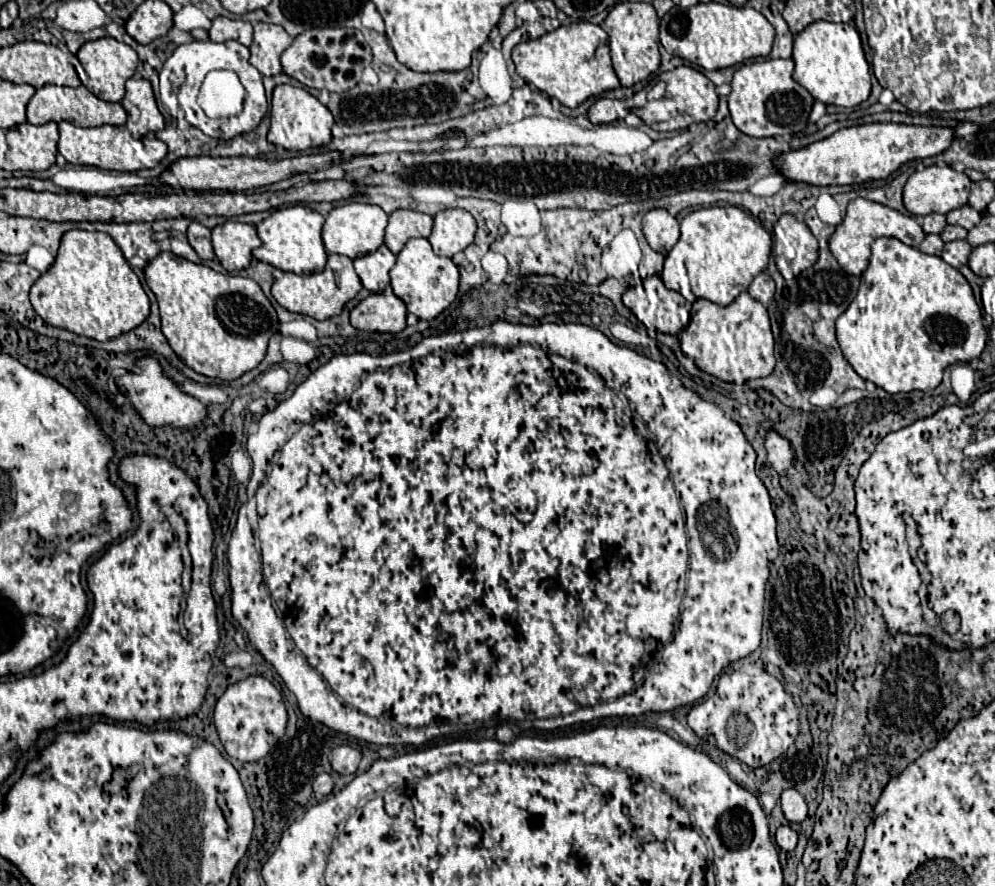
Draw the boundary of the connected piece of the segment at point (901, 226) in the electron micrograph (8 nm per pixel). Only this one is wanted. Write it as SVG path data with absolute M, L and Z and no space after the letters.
M855 198L847 206L847 214L845 214L843 222L835 228L833 236L829 238L829 250L831 250L831 254L835 256L835 260L839 262L839 266L847 274L861 276L865 272L865 268L847 268L847 258L851 256L851 260L855 260L857 266L863 266L863 262L869 264L869 258L871 258L869 246L871 246L871 242L875 238L881 238L881 236L893 236L893 238L897 238L903 244L909 244L913 248L917 248L925 238L923 228L919 226L919 220L915 220L913 216L905 216L905 214L893 210L893 208L887 208L883 204L871 202L867 198Z

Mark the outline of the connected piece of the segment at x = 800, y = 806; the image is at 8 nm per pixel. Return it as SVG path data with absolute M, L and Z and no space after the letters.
M789 788L789 790L783 790L781 794L781 810L783 810L783 816L789 820L789 822L803 822L807 818L807 804L805 804L805 798Z

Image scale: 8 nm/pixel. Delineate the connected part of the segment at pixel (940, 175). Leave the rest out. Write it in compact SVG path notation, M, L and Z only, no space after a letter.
M933 164L933 166L927 166L923 170L917 170L909 176L909 180L903 188L903 202L905 202L905 208L913 216L927 216L933 212L947 214L947 212L967 204L969 188L971 188L971 180L963 172L957 172L951 166Z

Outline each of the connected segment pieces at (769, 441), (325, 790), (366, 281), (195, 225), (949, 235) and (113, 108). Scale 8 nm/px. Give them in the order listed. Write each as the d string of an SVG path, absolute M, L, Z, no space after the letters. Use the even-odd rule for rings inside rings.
M767 428L765 450L767 450L767 462L769 462L769 466L779 476L785 476L787 470L795 466L795 450L793 450L791 442L785 436L781 436L775 428Z
M319 774L317 778L315 778L315 782L313 782L313 792L315 792L315 796L317 798L323 798L323 796L327 796L327 794L331 794L331 790L333 790L333 780L331 780L331 776L329 774Z
M381 246L377 252L355 260L355 272L359 274L363 286L371 292L381 292L389 284L389 270L393 266L395 254L387 246Z
M193 220L189 224L187 238L189 238L189 244L193 246L193 250L199 254L199 258L213 260L215 254L213 254L213 246L211 246L211 230L209 228L205 228L203 224Z
M947 226L943 232L941 232L941 238L945 242L951 242L951 240L961 240L967 236L967 230L963 230L961 226Z
M47 84L39 88L33 98L27 104L27 122L29 124L47 124L47 122L71 122L75 126L103 126L103 124L113 124L113 126L123 126L127 120L127 112L121 104L105 102L91 94L85 86L71 88L71 86L55 86Z

